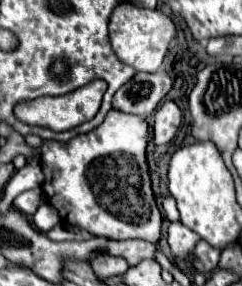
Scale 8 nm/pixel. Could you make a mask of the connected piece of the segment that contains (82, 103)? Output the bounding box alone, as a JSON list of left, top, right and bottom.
[20,79,106,131]

